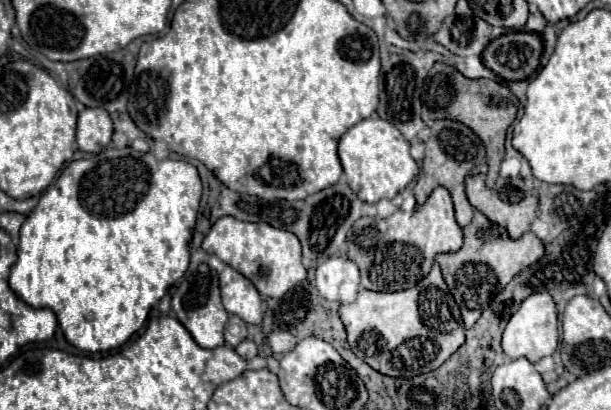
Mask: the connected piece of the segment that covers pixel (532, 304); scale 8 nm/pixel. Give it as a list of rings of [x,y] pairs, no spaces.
[[[534,293],[522,301],[518,311],[510,317],[504,335],[502,335],[502,349],[510,359],[526,357],[530,363],[548,357],[558,347],[558,313],[550,293]]]

